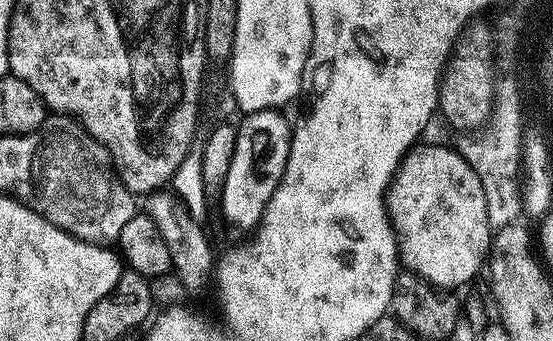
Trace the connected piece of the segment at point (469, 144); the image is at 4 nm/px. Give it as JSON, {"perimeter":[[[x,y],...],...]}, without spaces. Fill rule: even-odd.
{"perimeter":[[[505,91],[497,92],[485,123],[474,130],[464,131],[457,143],[458,152],[463,155],[465,162],[469,162],[469,166],[473,166],[477,178],[481,178],[481,190],[485,190],[485,214],[489,214],[492,230],[516,223],[523,212],[523,201],[519,197],[525,135],[523,123],[525,117],[521,103]]]}

